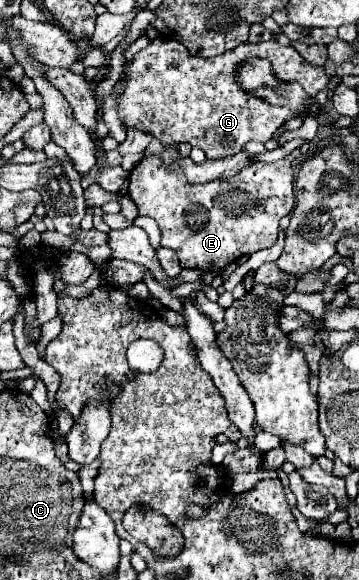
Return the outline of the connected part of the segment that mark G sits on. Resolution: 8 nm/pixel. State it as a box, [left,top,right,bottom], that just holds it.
[117,38,327,158]

